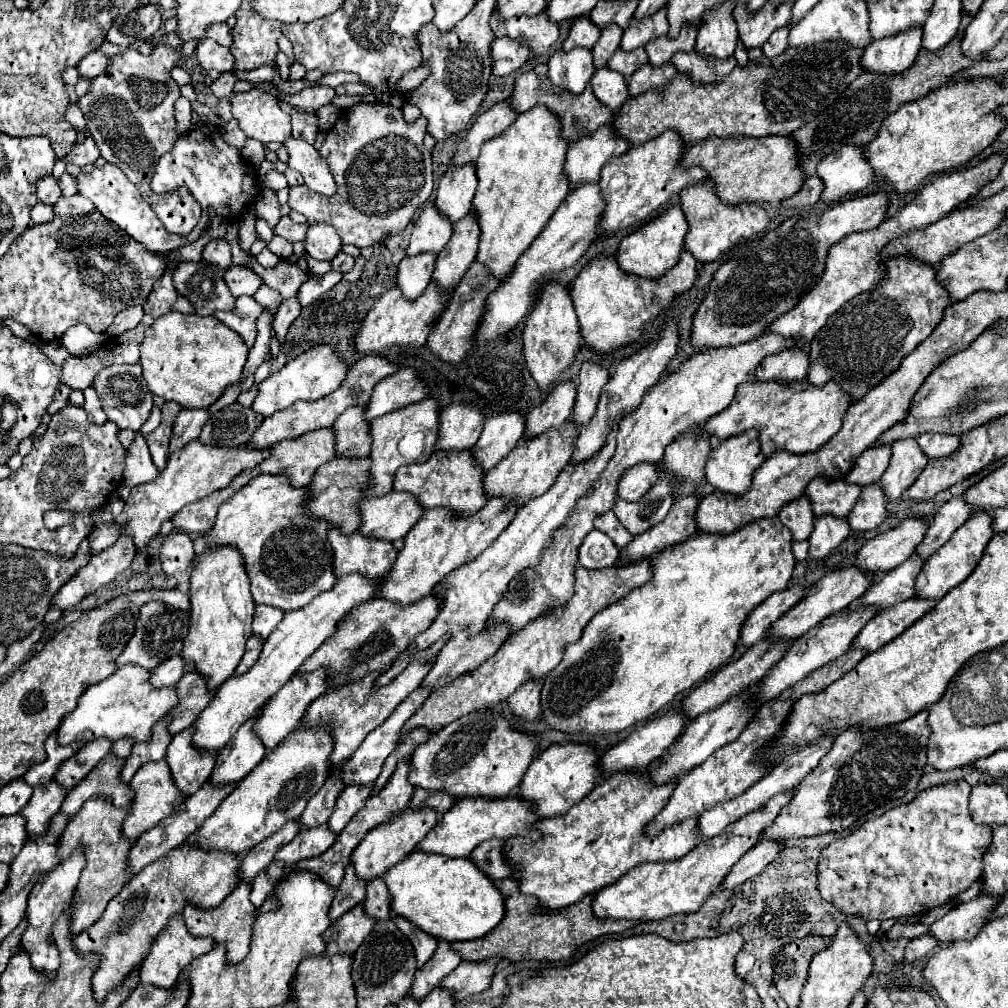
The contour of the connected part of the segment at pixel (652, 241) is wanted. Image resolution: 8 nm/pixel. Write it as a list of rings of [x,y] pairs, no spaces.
[[[680,206],[668,208],[664,214],[648,220],[646,224],[642,224],[640,228],[636,228],[634,232],[630,232],[618,248],[616,260],[620,264],[622,270],[642,276],[642,278],[660,278],[664,272],[668,272],[680,258],[682,250],[684,250],[684,236],[688,234],[688,222],[686,216],[682,214]]]

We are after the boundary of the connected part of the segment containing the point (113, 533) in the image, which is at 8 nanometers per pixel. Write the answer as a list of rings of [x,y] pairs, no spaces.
[[[108,522],[108,524],[100,524],[96,526],[88,540],[90,540],[90,548],[92,548],[92,554],[98,554],[102,550],[106,550],[108,546],[112,546],[116,540],[120,538],[120,528],[116,528],[114,522]]]

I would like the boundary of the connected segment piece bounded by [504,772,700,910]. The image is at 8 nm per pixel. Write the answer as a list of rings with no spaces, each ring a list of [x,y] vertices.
[[[616,772],[616,776],[604,778],[564,816],[540,820],[536,828],[542,830],[542,840],[534,842],[524,836],[508,840],[504,854],[518,872],[516,878],[520,880],[520,890],[536,896],[546,910],[562,910],[578,902],[582,896],[616,882],[638,864],[668,862],[686,856],[700,842],[696,840],[698,816],[668,826],[656,836],[644,834],[644,828],[660,814],[674,788],[676,780],[664,784],[664,788],[648,788],[644,772]]]

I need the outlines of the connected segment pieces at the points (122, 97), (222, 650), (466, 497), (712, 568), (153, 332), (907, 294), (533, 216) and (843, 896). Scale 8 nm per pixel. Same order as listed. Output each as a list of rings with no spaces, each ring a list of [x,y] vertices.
[[[156,46],[150,56],[126,50],[110,58],[106,72],[94,78],[88,94],[78,100],[86,128],[100,148],[100,156],[122,168],[142,194],[146,190],[152,192],[150,178],[154,166],[162,154],[172,150],[178,138],[174,104],[180,98],[180,86],[170,76],[178,60],[180,54],[168,46]]]
[[[206,548],[192,560],[190,574],[190,630],[184,638],[182,658],[196,664],[196,672],[208,678],[210,688],[220,688],[242,660],[246,640],[252,636],[254,600],[238,548]]]
[[[434,450],[424,464],[408,464],[398,468],[394,476],[394,488],[412,492],[426,510],[446,506],[458,516],[468,516],[484,508],[488,502],[488,496],[484,496],[484,472],[472,464],[470,450]]]
[[[778,516],[754,520],[732,534],[698,532],[692,540],[684,540],[680,548],[660,552],[652,562],[652,578],[620,600],[620,604],[608,608],[608,612],[598,612],[596,620],[584,628],[584,636],[566,648],[562,662],[546,678],[542,718],[550,728],[562,732],[600,732],[604,736],[652,720],[676,694],[690,690],[728,662],[748,614],[770,594],[788,586],[794,564],[792,534],[780,524]]]
[[[168,312],[160,316],[146,332],[140,344],[140,364],[144,372],[144,380],[152,394],[164,398],[166,402],[178,402],[182,408],[208,408],[212,406],[224,392],[226,386],[236,384],[242,378],[242,368],[246,364],[248,348],[244,340],[236,332],[232,332],[226,324],[218,322],[214,316],[202,318],[198,314],[178,314]]]
[[[894,256],[886,262],[886,268],[888,274],[876,288],[848,300],[840,312],[828,318],[826,326],[810,342],[810,356],[802,348],[766,356],[756,368],[756,380],[766,382],[776,378],[780,382],[794,382],[808,376],[810,384],[824,386],[834,378],[854,400],[860,400],[870,388],[894,372],[902,358],[932,334],[950,302],[948,292],[936,284],[934,266],[914,260],[914,256]]]
[[[540,104],[518,114],[510,128],[482,144],[476,160],[478,190],[472,202],[482,228],[476,260],[486,264],[496,278],[504,278],[512,270],[512,264],[528,250],[570,192],[564,176],[568,142],[560,132],[562,120]]]
[[[966,780],[926,788],[912,802],[830,842],[816,868],[820,896],[844,914],[860,914],[864,920],[924,914],[956,898],[982,876],[982,858],[992,842],[992,828],[972,820],[968,796]]]

